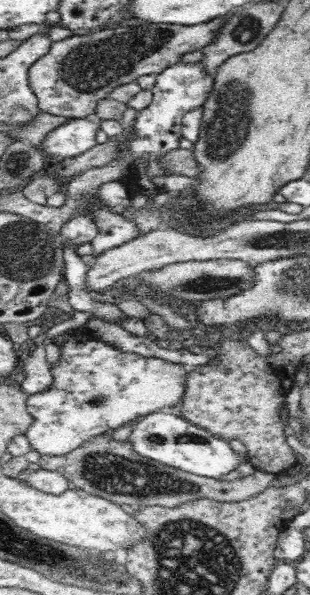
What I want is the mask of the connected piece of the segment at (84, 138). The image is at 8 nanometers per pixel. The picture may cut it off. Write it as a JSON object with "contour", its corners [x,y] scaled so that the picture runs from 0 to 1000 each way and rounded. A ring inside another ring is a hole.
{"contour":[[[261,198],[223,203],[174,217],[139,239],[139,257],[148,264],[210,269],[287,254],[313,244],[306,227],[326,217],[329,202]]]}

